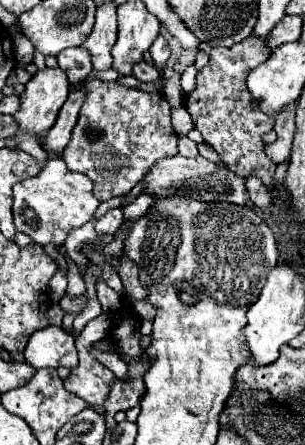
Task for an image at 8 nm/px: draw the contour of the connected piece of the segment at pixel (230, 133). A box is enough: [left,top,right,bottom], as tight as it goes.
[184,34,276,196]

